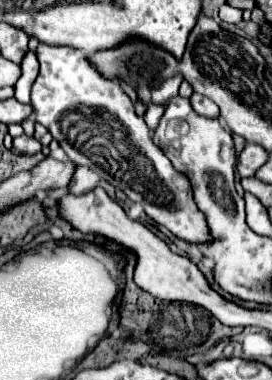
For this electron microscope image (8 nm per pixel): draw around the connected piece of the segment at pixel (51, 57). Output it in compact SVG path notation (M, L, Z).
M40 42L36 48L40 74L32 84L34 120L48 128L66 156L94 170L102 180L122 190L132 202L140 202L144 212L174 236L188 244L212 244L206 216L194 204L188 178L174 170L170 160L152 142L144 118L136 116L134 102L124 90L100 74L92 76L92 62L86 54L70 46L50 46Z

